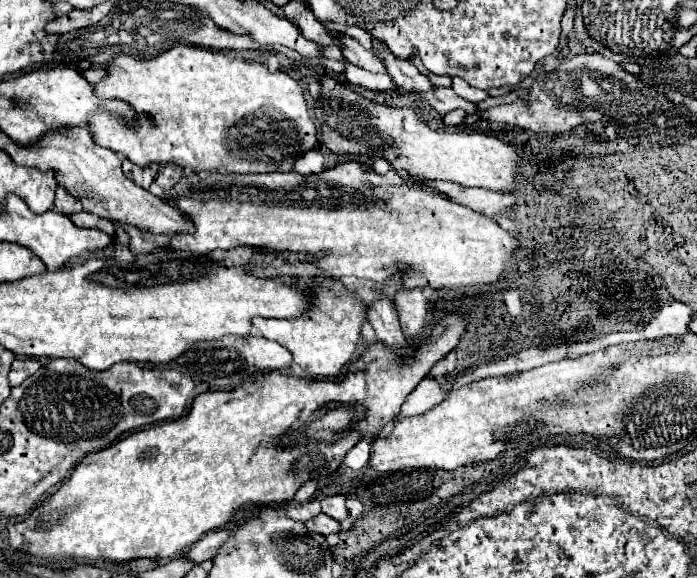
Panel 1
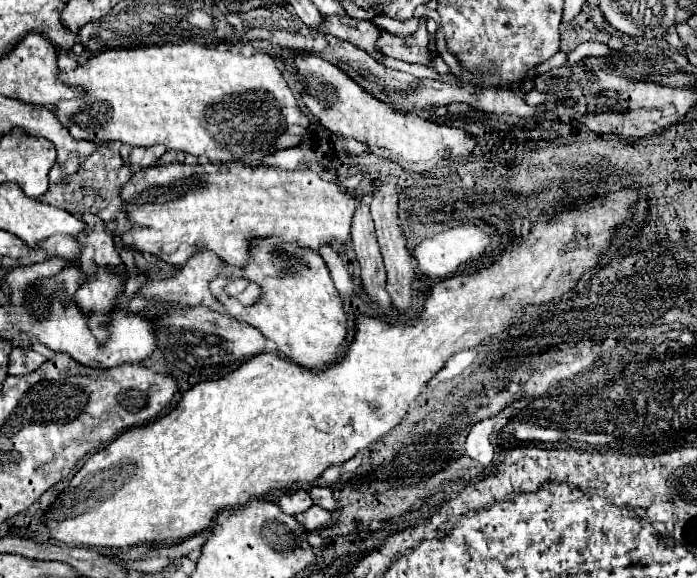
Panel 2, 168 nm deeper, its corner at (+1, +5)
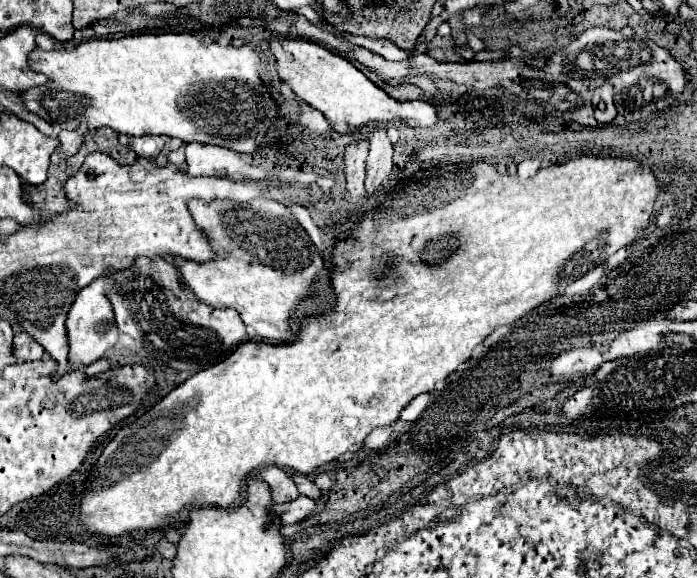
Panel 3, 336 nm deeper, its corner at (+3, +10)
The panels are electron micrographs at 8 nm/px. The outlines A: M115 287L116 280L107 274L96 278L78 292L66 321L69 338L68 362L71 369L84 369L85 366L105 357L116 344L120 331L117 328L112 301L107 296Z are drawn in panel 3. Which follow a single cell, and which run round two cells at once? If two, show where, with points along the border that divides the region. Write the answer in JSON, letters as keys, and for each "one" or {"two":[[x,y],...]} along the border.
{"A":"one"}

